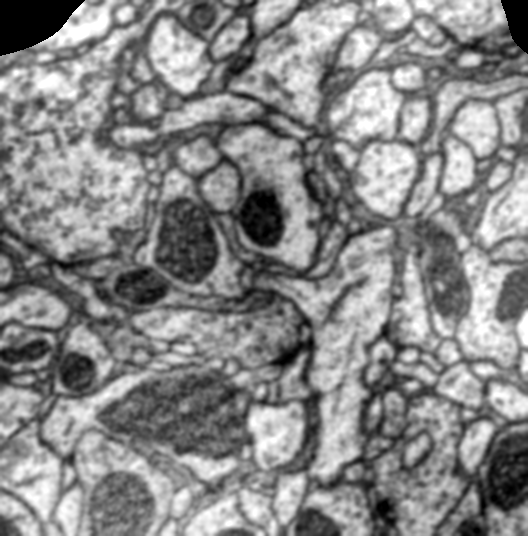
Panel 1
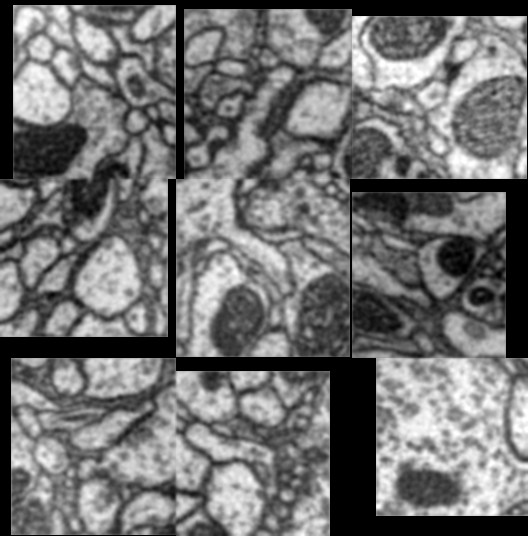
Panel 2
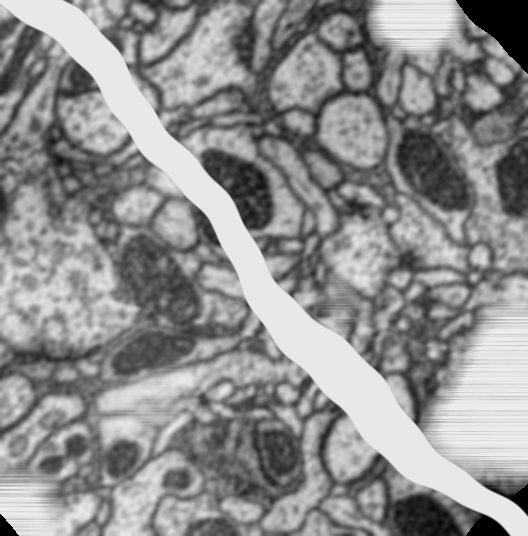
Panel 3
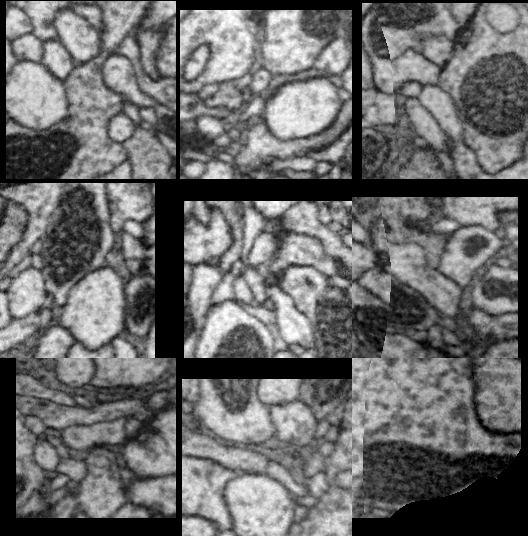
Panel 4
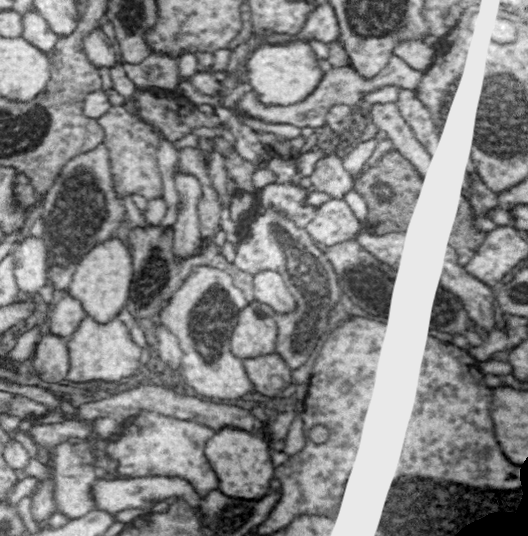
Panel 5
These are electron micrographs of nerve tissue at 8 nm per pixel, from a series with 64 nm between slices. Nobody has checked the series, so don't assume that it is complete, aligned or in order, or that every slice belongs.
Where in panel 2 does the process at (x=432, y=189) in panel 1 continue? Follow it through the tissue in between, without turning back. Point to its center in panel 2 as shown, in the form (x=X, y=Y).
(x=55, y=280)

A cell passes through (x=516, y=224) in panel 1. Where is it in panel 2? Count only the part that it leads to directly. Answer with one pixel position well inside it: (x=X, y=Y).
(x=0, y=206)

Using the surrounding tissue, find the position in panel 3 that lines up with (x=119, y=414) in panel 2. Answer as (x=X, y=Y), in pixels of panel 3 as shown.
(x=270, y=39)

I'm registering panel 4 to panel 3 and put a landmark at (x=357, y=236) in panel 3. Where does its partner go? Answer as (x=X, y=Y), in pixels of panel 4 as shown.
(x=196, y=253)

